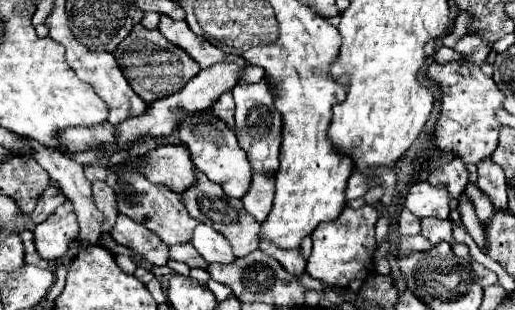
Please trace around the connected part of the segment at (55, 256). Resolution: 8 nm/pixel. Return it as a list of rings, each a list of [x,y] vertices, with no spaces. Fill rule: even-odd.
[[[64,203],[44,223],[36,225],[34,245],[42,259],[54,263],[66,255],[68,245],[76,235],[78,235],[76,213],[72,209],[72,203]]]

